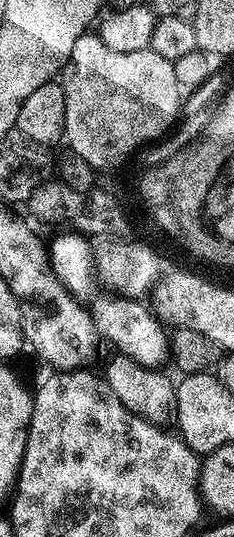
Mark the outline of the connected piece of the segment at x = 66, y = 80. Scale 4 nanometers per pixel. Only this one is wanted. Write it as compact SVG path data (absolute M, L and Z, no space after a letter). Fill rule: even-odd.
M86 34L77 39L68 60L65 61L65 67L60 73L59 82L63 86L63 94L67 98L64 143L69 143L69 145L67 145L68 151L79 154L79 157L89 163L94 170L109 168L112 164L119 163L124 156L131 155L140 144L149 144L152 140L159 139L160 136L176 122L177 115L182 115L183 112L183 104L177 101L176 88L178 88L180 84L175 78L173 61L163 58L159 54L155 54L152 50L143 52L120 52L119 50L111 50L107 46L103 46L100 36L96 34Z

